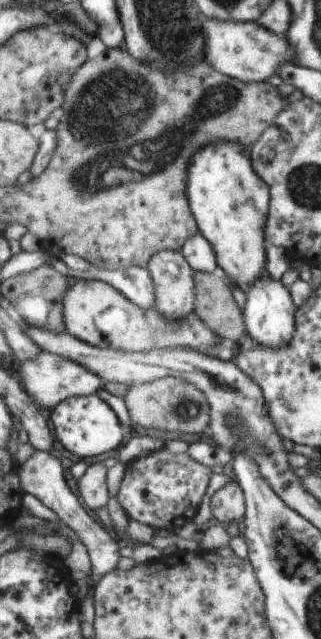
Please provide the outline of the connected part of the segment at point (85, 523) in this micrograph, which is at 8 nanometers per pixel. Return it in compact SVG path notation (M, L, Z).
M36 450L30 459L24 462L19 468L19 483L23 492L31 493L37 496L47 508L54 510L62 522L65 522L70 530L73 530L77 536L81 537L81 542L87 546L87 552L92 562L92 574L89 582L91 586L96 586L113 570L117 570L119 564L119 549L123 546L121 541L111 538L111 534L97 522L81 504L81 500L73 494L73 490L67 484L65 470L61 466L61 460L58 460L48 451Z

